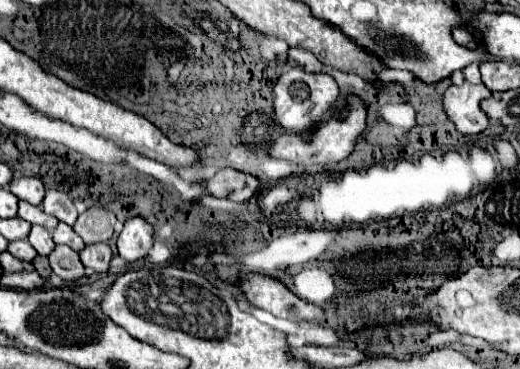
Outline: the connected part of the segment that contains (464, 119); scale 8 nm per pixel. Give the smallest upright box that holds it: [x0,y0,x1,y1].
[443,81,491,135]

